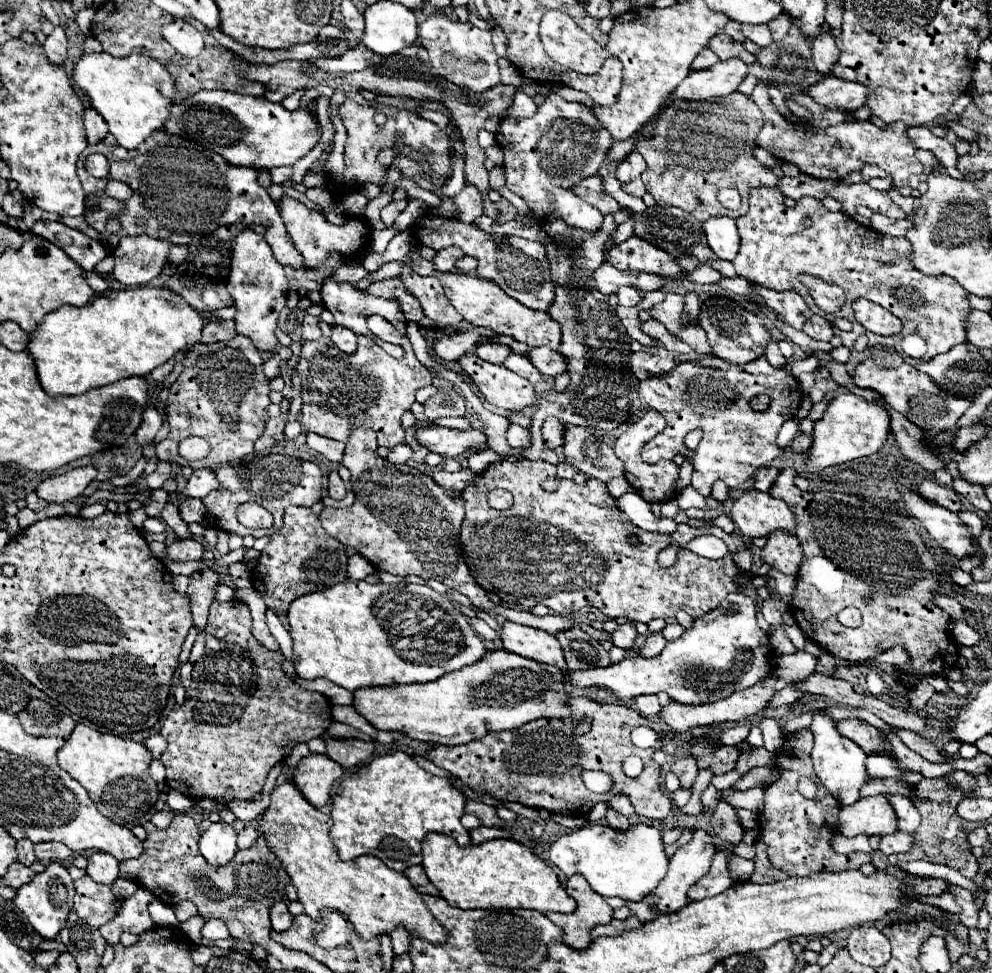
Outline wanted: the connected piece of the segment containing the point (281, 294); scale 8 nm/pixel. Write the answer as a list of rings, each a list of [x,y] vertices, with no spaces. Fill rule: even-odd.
[[[246,226],[232,242],[232,262],[230,262],[230,274],[226,288],[230,296],[234,298],[234,304],[238,308],[236,312],[236,330],[238,334],[244,334],[252,340],[258,350],[274,350],[276,340],[276,322],[278,314],[284,308],[286,296],[288,296],[288,282],[282,270],[282,264],[274,258],[274,252],[266,238],[262,234],[256,234],[252,226]]]

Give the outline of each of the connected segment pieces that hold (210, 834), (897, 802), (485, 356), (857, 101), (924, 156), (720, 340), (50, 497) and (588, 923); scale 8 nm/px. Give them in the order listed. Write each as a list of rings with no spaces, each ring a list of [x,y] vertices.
[[[214,822],[200,838],[200,854],[212,864],[222,866],[236,854],[237,832],[226,822]]]
[[[888,796],[888,798],[898,814],[898,830],[902,830],[906,834],[914,834],[916,828],[920,826],[920,814],[918,814],[916,806],[904,796]]]
[[[484,342],[484,344],[480,344],[480,348],[476,348],[476,356],[480,356],[482,360],[486,360],[490,364],[502,364],[510,354],[512,354],[512,350],[508,346],[496,344],[496,342]]]
[[[824,76],[818,84],[808,88],[808,94],[824,106],[840,106],[840,110],[858,110],[868,98],[868,86],[836,76]]]
[[[917,149],[915,155],[918,158],[918,160],[922,162],[925,168],[930,168],[930,169],[938,168],[939,162],[932,152],[922,149]]]
[[[708,298],[700,306],[700,326],[708,334],[708,342],[712,346],[712,354],[730,362],[730,364],[744,364],[752,362],[760,354],[764,354],[770,338],[768,328],[762,324],[758,314],[748,312],[734,300],[724,300],[724,298]]]
[[[92,466],[74,468],[66,474],[42,480],[36,488],[36,494],[40,498],[44,498],[46,502],[62,504],[62,502],[68,502],[68,500],[74,500],[74,498],[82,496],[84,490],[88,488],[88,484],[94,478],[96,478],[96,468],[92,468]]]
[[[582,874],[570,878],[568,894],[576,900],[578,908],[574,914],[546,914],[556,926],[564,930],[564,944],[582,950],[590,944],[590,930],[598,924],[608,924],[612,920],[610,904],[590,888]]]

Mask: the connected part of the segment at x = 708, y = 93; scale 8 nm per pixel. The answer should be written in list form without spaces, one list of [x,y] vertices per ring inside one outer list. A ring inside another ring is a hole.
[[[740,58],[718,62],[716,66],[700,72],[692,70],[666,104],[672,104],[676,100],[708,100],[714,96],[728,96],[738,90],[740,82],[746,76],[748,64],[744,64]]]

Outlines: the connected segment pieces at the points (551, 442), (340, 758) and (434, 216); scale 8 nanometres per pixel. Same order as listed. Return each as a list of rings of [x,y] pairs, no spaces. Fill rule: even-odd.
[[[546,418],[542,426],[542,436],[548,448],[558,448],[564,444],[564,434],[566,434],[566,422],[560,418]]]
[[[330,738],[326,740],[326,754],[338,762],[340,766],[344,766],[346,770],[354,768],[356,764],[364,762],[366,758],[370,758],[374,752],[374,744],[372,742],[364,742],[364,740],[340,740],[340,738]]]
[[[470,182],[464,184],[462,192],[452,198],[456,204],[456,214],[452,218],[442,216],[436,208],[426,212],[410,226],[410,234],[422,246],[430,246],[434,250],[442,250],[448,246],[458,246],[464,254],[474,256],[478,260],[478,276],[496,282],[508,296],[522,302],[534,310],[548,310],[552,302],[552,282],[550,282],[550,262],[546,258],[546,250],[538,242],[528,242],[522,238],[500,238],[496,234],[486,234],[480,230],[474,220],[484,216],[484,194]]]

